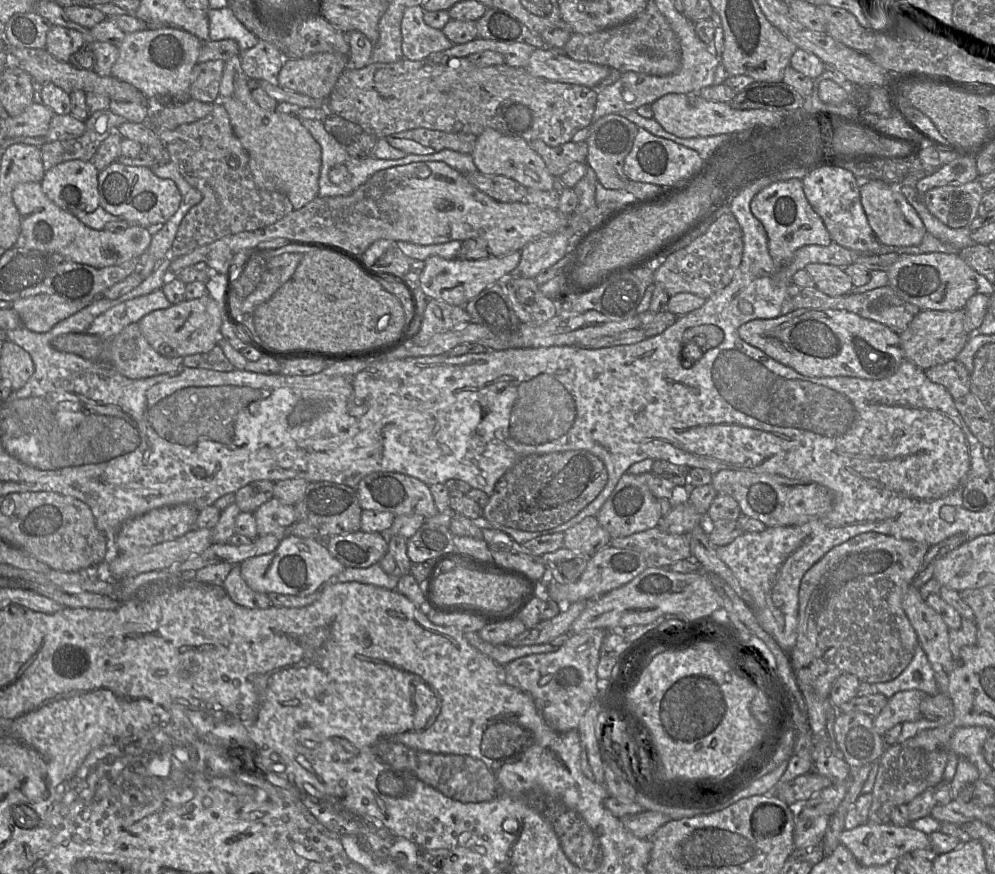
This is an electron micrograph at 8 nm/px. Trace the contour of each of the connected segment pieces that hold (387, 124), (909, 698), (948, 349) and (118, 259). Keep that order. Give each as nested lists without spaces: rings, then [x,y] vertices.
[[[467,57],[451,58],[445,64],[402,58],[392,63],[370,62],[360,69],[346,68],[326,100],[326,109],[328,115],[335,114],[351,121],[359,125],[363,132],[377,138],[416,128],[479,136],[485,129],[491,128],[527,142],[538,139],[556,147],[571,141],[578,130],[591,126],[596,102],[596,88],[550,81],[533,76],[525,68],[506,63],[477,66]]]
[[[907,690],[890,697],[881,712],[873,718],[876,732],[883,737],[897,724],[919,720],[922,717],[920,703],[926,696],[920,690]]]
[[[921,310],[899,335],[905,360],[913,362],[922,370],[955,359],[970,337],[965,329],[964,310]]]
[[[26,182],[15,186],[12,192],[13,202],[20,214],[21,231],[15,246],[58,253],[65,259],[104,268],[117,266],[132,259],[139,259],[147,251],[152,235],[148,229],[129,226],[122,232],[94,230],[85,226],[76,216],[55,205],[42,191],[41,183]]]

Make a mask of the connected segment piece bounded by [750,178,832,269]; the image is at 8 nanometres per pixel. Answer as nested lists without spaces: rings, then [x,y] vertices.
[[[802,180],[777,181],[761,190],[751,201],[752,214],[762,223],[768,237],[768,249],[777,269],[788,265],[795,252],[806,245],[828,246],[832,239],[821,217],[814,211],[803,191]]]

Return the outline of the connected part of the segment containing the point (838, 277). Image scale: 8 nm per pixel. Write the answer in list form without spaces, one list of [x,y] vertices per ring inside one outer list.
[[[811,263],[805,267],[815,282],[815,287],[828,296],[841,296],[853,288],[851,278],[844,268],[831,264]]]

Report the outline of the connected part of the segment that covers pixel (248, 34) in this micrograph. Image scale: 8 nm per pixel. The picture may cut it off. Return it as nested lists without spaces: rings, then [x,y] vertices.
[[[230,7],[208,9],[209,39],[212,41],[233,39],[241,51],[254,47],[259,39],[233,14]]]

